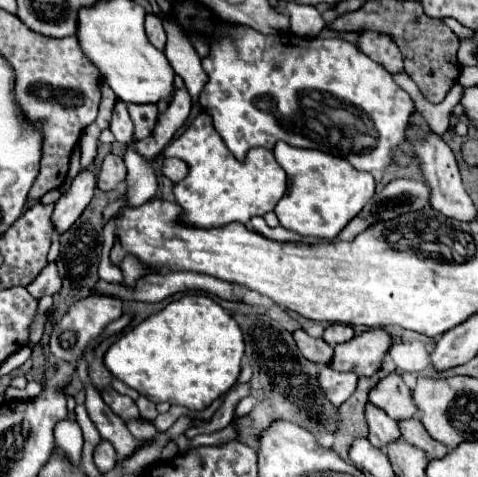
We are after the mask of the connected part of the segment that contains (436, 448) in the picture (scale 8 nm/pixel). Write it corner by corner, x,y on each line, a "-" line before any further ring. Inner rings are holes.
419,419
401,421
401,423
399,423
399,429
401,429
401,433
403,433
403,439
405,439
409,445
413,445
413,447
425,451
431,459
435,459
435,457
441,459
441,457
445,457
445,455
449,453
449,449
447,449
443,443
435,441
435,439
427,433
427,429
423,429
423,423
421,423

